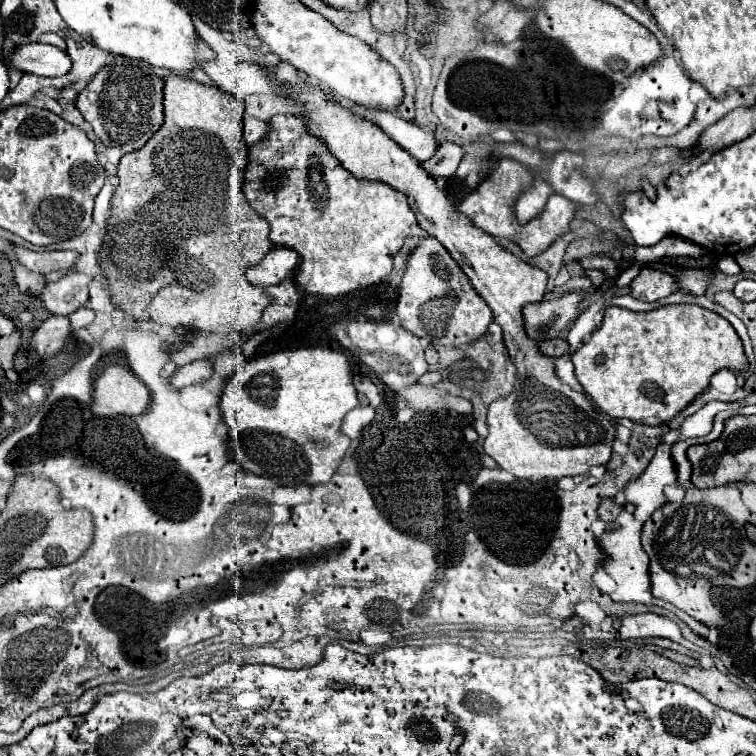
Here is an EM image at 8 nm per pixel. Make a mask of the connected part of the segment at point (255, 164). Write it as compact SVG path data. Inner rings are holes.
M278 114L268 120L268 134L250 146L248 156L272 156L272 160L248 160L248 176L292 176L292 180L280 180L276 192L264 192L260 180L244 180L244 194L250 206L268 220L270 242L274 246L284 246L300 254L300 264L294 272L296 284L308 294L320 296L344 296L358 288L368 288L382 282L392 270L392 256L402 248L404 240L410 236L426 238L418 228L416 216L410 210L406 196L388 188L386 184L372 184L366 180L356 180L350 172L340 168L336 158L332 160L276 160L276 156L332 156L312 134L306 132L302 116Z

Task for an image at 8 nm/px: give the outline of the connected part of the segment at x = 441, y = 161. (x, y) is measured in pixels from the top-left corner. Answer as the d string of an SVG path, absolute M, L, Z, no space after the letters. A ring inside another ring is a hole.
M446 140L440 144L436 156L432 156L432 162L424 162L422 166L438 178L450 178L456 172L462 158L464 158L464 148L452 140Z

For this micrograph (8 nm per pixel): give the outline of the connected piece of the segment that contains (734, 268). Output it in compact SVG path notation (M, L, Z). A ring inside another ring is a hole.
M727 256L714 258L716 260L716 268L718 268L720 272L724 272L724 274L728 274L728 276L738 276L738 274L742 272L733 257Z

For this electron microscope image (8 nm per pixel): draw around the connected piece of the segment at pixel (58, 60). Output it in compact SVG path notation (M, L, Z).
M26 44L16 48L10 64L22 72L38 76L64 76L72 68L68 54L48 44Z

